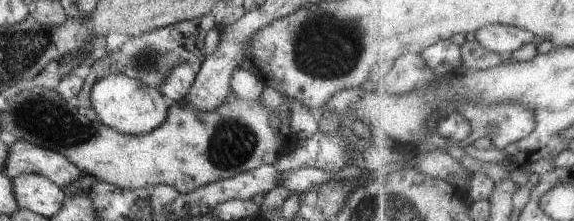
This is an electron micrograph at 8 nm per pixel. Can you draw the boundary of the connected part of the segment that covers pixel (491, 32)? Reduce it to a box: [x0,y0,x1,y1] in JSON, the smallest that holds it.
[476,24,541,57]

